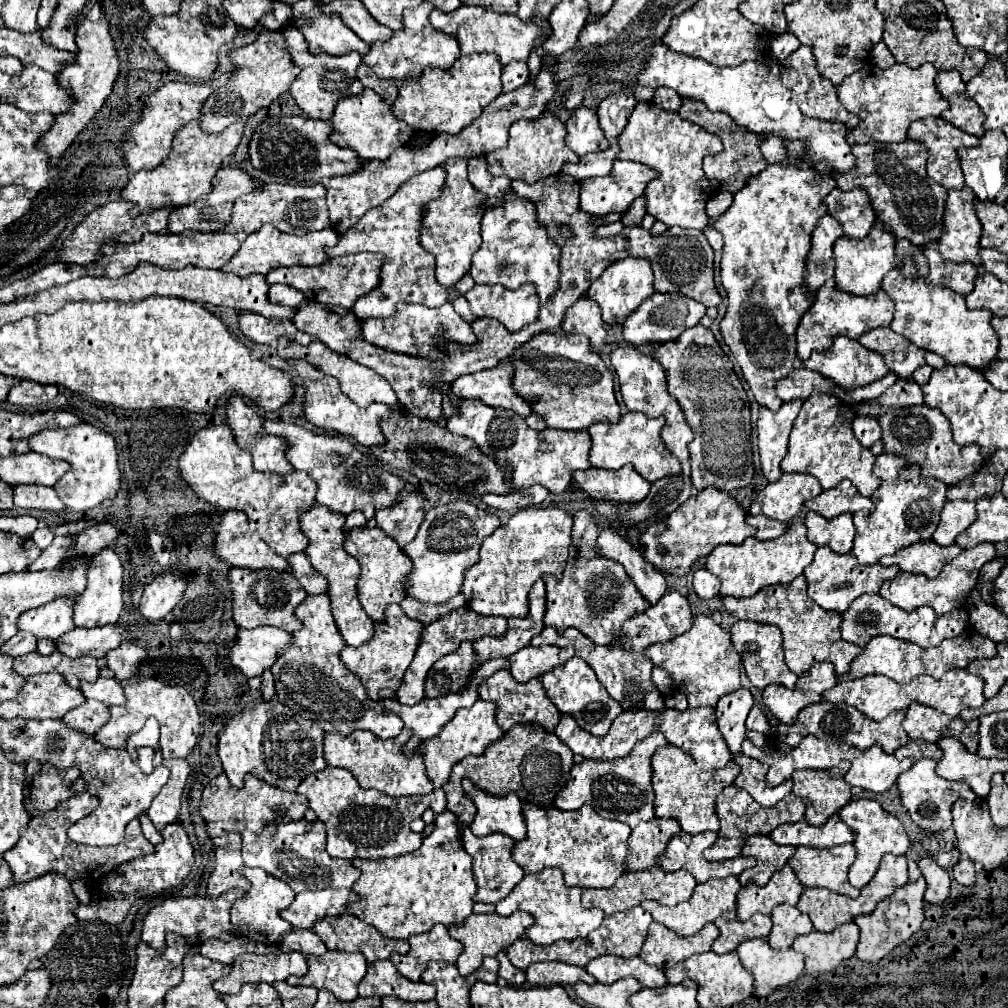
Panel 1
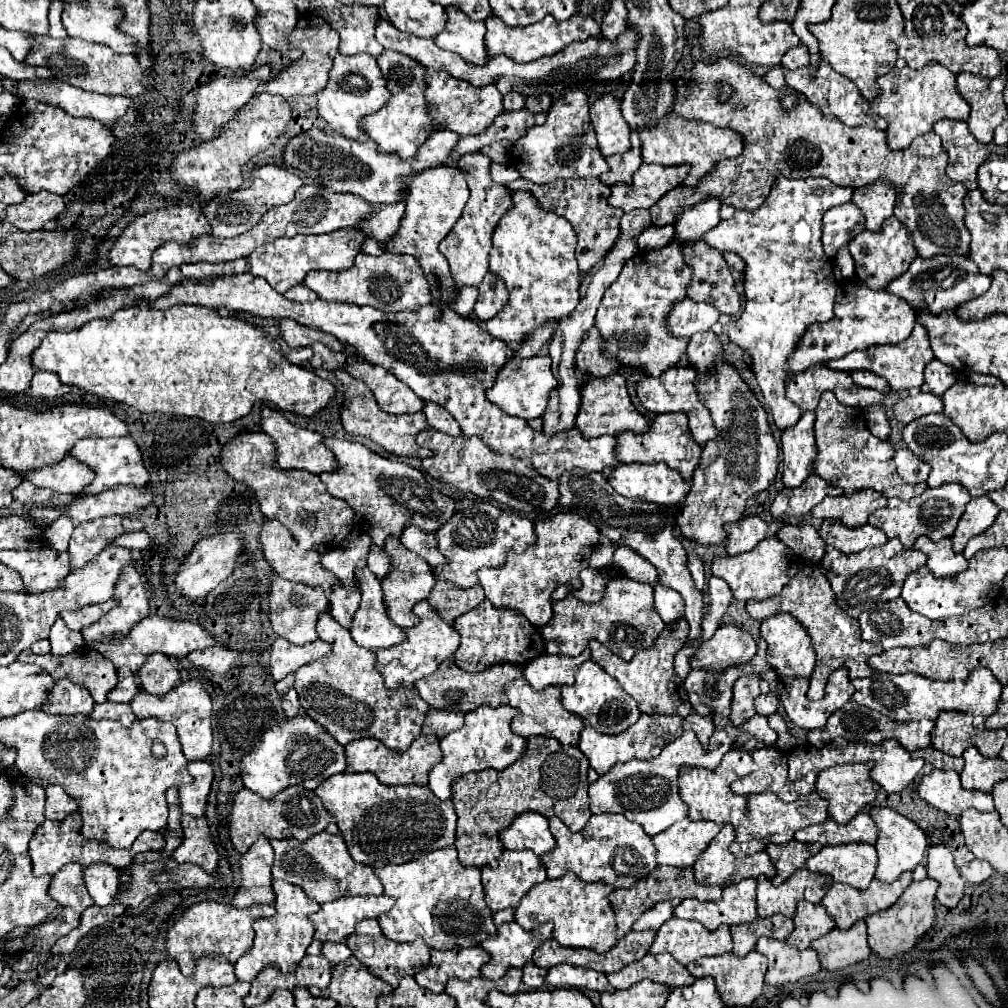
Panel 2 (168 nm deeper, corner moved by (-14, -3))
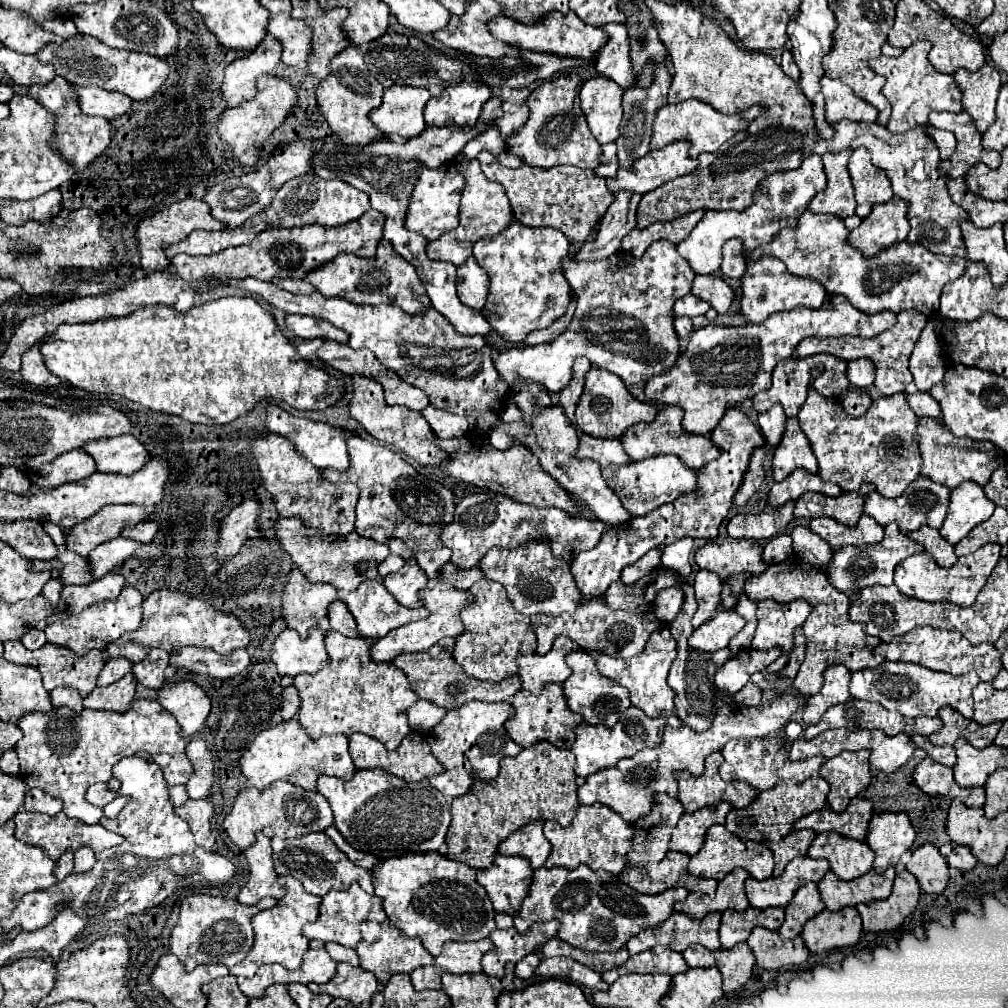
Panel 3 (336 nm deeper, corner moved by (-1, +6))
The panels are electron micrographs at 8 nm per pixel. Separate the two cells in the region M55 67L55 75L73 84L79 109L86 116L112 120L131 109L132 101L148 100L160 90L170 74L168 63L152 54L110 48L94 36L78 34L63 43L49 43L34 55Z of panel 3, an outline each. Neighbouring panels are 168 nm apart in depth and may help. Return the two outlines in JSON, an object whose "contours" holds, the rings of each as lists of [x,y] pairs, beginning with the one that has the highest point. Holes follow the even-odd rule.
{"contours":[[[[78,34],[63,43],[49,43],[34,55],[43,64],[55,67],[55,75],[74,86],[98,86],[129,96],[132,101],[148,100],[160,90],[170,74],[168,63],[152,54],[110,48],[94,36]]],[[[74,86],[74,95],[79,109],[86,116],[98,116],[112,120],[131,109],[132,100],[126,94],[115,90],[105,90],[98,86]]]]}

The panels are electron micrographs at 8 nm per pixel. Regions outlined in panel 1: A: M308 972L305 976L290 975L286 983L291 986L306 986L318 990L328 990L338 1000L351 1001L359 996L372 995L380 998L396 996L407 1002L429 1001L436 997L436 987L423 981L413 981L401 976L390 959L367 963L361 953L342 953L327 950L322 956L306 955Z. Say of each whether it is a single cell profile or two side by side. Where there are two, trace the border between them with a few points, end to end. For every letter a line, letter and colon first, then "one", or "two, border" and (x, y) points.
A: two, border (367, 963), (366, 971), (357, 983), (357, 992), (359, 994)

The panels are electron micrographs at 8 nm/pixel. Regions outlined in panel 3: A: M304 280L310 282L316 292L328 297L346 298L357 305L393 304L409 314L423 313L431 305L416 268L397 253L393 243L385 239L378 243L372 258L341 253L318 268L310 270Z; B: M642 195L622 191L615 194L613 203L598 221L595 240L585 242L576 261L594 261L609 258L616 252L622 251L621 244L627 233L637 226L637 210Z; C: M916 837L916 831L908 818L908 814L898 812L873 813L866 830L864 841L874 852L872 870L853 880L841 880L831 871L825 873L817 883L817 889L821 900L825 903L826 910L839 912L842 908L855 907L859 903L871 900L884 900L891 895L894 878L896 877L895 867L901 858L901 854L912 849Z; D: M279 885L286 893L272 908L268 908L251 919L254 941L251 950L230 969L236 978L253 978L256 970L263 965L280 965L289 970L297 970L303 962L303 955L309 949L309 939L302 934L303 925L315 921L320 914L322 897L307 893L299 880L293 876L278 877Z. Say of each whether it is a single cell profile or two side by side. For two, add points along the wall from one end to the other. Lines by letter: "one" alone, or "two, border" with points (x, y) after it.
A: one
B: one
C: two, border (893, 867), (890, 866), (882, 873), (872, 869)
D: one

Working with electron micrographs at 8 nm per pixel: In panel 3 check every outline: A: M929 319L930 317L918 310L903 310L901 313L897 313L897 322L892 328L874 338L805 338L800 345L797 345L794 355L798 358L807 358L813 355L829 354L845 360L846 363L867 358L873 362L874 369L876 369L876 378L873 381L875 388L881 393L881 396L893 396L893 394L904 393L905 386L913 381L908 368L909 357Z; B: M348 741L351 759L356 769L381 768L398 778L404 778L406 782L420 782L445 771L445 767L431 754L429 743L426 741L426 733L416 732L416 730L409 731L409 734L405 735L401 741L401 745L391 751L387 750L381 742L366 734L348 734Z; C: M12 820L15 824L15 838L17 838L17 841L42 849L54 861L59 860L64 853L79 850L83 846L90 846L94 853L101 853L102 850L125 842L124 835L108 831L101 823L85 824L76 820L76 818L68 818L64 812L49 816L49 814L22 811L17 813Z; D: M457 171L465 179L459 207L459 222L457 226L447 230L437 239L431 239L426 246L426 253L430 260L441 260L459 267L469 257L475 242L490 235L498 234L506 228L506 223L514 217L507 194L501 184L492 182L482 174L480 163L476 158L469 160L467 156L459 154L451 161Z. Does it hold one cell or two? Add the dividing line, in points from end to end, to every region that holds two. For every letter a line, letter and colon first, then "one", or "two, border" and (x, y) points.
A: one
B: one
C: one
D: one

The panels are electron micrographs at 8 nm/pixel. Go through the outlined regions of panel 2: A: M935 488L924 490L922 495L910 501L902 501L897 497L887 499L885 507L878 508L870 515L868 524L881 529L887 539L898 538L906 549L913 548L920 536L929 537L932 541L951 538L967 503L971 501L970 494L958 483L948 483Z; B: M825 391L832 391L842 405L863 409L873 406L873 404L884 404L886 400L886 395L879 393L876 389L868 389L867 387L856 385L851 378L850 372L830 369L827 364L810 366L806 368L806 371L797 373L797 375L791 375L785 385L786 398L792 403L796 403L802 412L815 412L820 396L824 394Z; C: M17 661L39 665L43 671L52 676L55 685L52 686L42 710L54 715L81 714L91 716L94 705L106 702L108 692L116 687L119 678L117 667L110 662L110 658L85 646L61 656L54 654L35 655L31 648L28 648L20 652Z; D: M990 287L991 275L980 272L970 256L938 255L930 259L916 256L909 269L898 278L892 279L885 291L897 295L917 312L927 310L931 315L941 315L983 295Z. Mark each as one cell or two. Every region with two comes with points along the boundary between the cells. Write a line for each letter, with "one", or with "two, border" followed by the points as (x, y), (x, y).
A: one
B: one
C: two, border (55, 681), (67, 679), (81, 684), (95, 703)
D: one

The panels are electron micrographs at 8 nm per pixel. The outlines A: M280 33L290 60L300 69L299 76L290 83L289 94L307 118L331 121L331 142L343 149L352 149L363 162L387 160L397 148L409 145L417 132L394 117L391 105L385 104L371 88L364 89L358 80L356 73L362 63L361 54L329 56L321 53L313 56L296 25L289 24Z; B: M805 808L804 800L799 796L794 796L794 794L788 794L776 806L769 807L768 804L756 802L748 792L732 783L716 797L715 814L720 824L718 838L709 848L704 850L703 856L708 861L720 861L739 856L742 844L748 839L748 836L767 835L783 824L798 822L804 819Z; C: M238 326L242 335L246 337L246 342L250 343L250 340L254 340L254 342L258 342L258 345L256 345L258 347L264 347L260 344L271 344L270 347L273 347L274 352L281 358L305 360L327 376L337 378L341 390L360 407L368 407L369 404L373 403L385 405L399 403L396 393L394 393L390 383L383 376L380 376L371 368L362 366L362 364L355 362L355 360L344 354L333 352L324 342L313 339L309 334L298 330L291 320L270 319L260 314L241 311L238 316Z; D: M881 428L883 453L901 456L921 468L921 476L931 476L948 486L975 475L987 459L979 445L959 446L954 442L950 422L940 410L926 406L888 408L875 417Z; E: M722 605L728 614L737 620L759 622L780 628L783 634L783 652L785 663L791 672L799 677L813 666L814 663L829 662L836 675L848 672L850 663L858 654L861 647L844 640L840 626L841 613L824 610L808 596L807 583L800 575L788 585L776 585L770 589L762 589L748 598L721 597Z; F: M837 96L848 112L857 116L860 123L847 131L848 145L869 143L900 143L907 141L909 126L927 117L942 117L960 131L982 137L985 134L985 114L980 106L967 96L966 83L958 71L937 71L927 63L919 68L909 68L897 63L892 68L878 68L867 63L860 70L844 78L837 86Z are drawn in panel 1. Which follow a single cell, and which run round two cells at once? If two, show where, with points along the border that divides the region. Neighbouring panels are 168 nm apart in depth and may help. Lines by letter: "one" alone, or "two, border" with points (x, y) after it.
A: two, border (364, 89), (358, 94), (342, 98), (334, 106), (331, 120)
B: one
C: two, border (312, 339), (303, 345), (290, 338), (282, 337), (273, 347)
D: one
E: one
F: two, border (938, 71), (934, 78), (934, 85), (937, 92), (948, 103), (948, 107), (941, 116)

